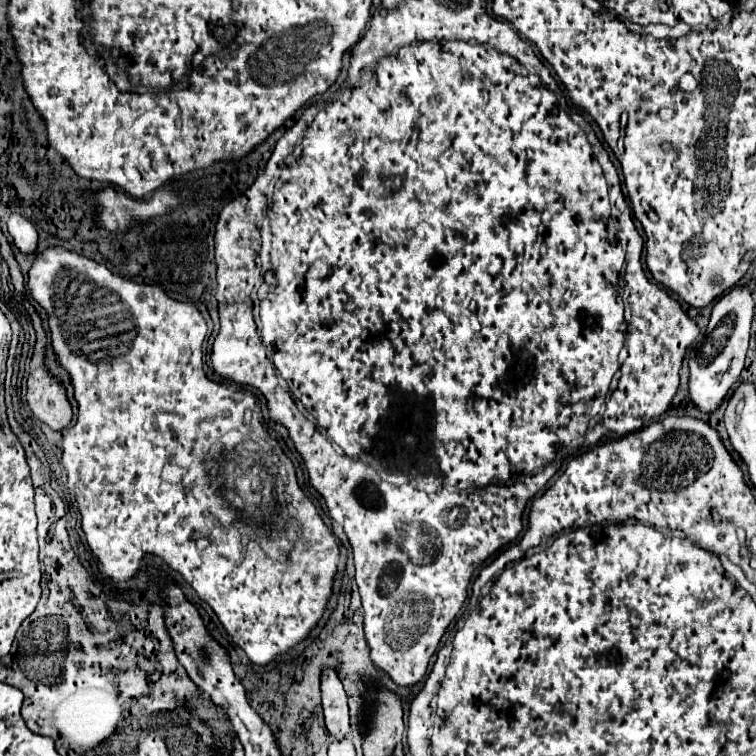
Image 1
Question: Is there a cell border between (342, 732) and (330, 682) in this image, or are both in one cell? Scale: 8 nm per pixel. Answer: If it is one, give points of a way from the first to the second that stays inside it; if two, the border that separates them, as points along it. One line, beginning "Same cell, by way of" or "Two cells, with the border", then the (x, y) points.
Same cell, by way of (343, 717)

